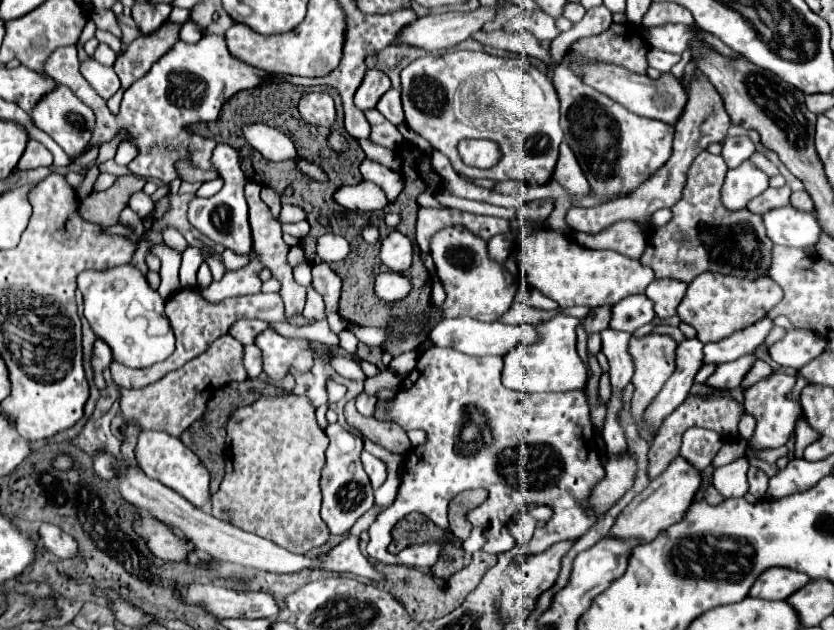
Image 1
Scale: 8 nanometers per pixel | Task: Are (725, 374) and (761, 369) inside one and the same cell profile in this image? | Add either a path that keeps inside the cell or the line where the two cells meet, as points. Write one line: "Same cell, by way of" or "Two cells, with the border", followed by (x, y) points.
Two cells, with the border (740, 385), (740, 383), (743, 381), (743, 378), (745, 377), (745, 374), (748, 374), (748, 371), (752, 369), (753, 362), (756, 362), (758, 359)

